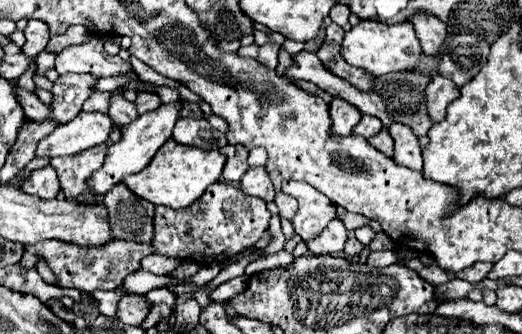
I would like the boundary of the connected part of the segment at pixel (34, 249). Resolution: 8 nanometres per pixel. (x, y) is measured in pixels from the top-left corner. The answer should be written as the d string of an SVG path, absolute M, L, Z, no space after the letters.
M45 240L24 249L21 258L21 266L36 268L37 256L45 258L51 266L51 270L57 274L57 284L63 288L77 288L83 292L91 290L113 290L119 288L127 274L139 270L139 260L147 254L153 254L155 248L151 244L137 244L137 242L121 242L111 240L101 246L77 246L71 242L61 240Z

